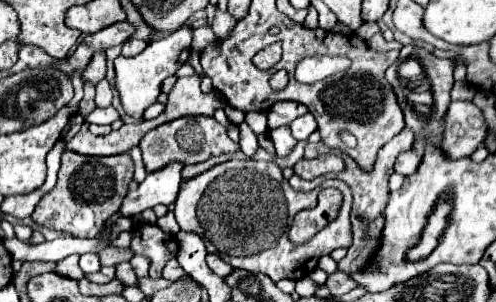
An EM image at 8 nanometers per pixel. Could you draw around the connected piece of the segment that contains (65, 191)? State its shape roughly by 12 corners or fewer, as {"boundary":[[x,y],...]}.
{"boundary":[[129,153],[61,155],[41,227],[97,237],[133,179]]}

